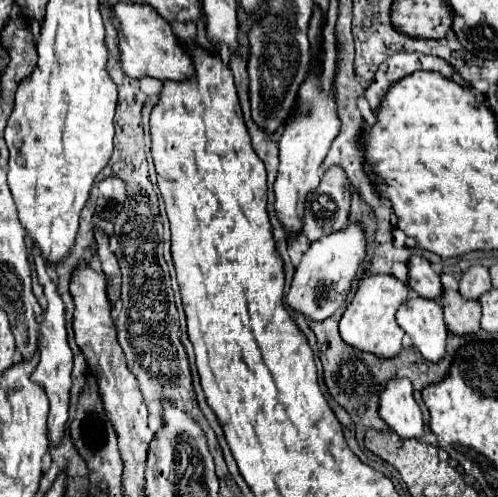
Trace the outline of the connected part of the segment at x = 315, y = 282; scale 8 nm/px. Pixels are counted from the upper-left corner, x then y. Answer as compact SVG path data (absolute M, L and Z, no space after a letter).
M351 223L349 227L311 243L311 247L305 251L301 263L295 269L295 277L287 293L289 309L305 315L311 321L323 321L331 317L341 305L345 305L363 257L365 257L365 233L359 223Z

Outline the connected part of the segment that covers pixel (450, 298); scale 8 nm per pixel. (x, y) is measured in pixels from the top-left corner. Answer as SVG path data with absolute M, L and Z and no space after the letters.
M443 287L441 305L443 305L445 323L451 333L465 335L479 329L481 305L477 299L465 299L459 291Z

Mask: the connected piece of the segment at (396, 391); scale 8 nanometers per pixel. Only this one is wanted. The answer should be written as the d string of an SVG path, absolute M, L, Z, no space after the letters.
M391 379L379 399L381 419L401 437L423 435L423 413L413 399L409 379Z

